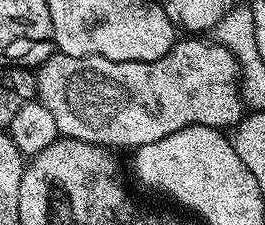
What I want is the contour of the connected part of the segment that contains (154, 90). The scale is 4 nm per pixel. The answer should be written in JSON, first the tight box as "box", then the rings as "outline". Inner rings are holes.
{"box":[37,36,244,148],"outline":[[[186,36],[176,41],[166,55],[151,62],[117,62],[102,55],[68,56],[55,52],[37,67],[37,97],[44,108],[52,112],[52,120],[56,120],[61,137],[107,148],[152,144],[189,126],[233,128],[244,117],[238,62],[228,48],[214,40],[201,42],[198,38],[201,37]]]}

